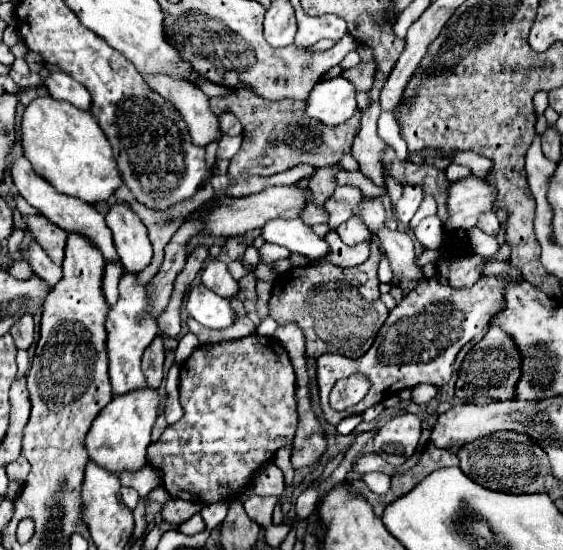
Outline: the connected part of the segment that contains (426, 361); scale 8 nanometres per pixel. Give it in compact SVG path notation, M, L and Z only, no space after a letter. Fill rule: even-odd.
M437 276L425 278L419 288L409 292L401 304L397 304L389 318L385 320L379 336L365 356L353 360L341 354L323 354L317 358L317 382L321 410L329 424L337 426L343 418L351 414L361 414L373 404L387 400L403 388L415 388L419 384L433 384L437 388L445 386L453 372L453 362L457 352L477 334L481 334L495 312L503 310L507 280L499 276L481 276L473 286L453 288L451 284L441 284ZM353 372L363 372L371 380L369 394L345 412L337 412L329 406L329 392L339 378L347 378Z

